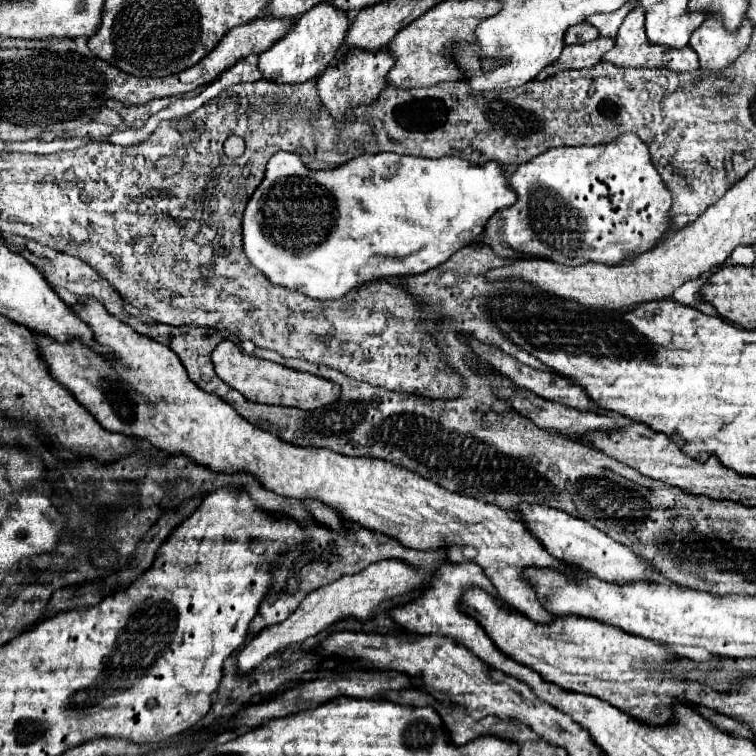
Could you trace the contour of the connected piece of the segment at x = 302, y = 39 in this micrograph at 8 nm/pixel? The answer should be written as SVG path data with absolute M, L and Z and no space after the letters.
M319 3L317 7L313 7L313 11L297 17L291 29L279 41L275 41L267 51L259 55L257 67L263 73L263 79L279 85L297 85L317 77L317 73L321 75L321 71L335 63L347 29L349 17L343 11L333 9L331 3Z

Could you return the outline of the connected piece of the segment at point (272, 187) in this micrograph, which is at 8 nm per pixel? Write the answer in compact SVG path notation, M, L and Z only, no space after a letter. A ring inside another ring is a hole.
M279 151L275 153L265 169L265 177L261 181L261 185L257 187L257 191L251 195L249 203L245 205L245 215L243 215L243 247L245 247L245 255L249 259L249 263L253 263L253 267L257 271L261 271L273 285L279 287L287 287L291 291L301 291L303 295L309 295L311 299L341 299L345 297L345 293L369 283L369 281L379 281L379 279L389 279L389 277L409 277L409 275L419 275L425 273L441 263L445 263L453 253L457 253L461 247L467 247L469 243L473 243L475 239L481 237L485 223L489 221L489 217L499 211L505 209L509 205L515 203L515 193L509 189L499 163L489 161L485 165L473 165L465 159L459 157L439 157L439 159L427 159L427 157L413 157L413 155L397 155L397 153L375 153L375 155L359 155L349 163L343 163L335 169L323 169L323 171L313 171L309 169L305 163L301 163L297 153L285 153ZM391 165L399 165L395 175L389 175L389 167Z

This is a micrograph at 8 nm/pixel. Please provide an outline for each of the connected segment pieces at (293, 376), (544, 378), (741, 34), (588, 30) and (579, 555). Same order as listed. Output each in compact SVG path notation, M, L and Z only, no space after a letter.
M223 339L213 349L213 367L217 371L217 377L223 379L227 385L237 389L241 395L245 395L251 401L257 403L269 403L269 405L287 405L287 407L299 407L299 409L317 409L323 405L329 405L339 399L341 387L329 379L323 379L319 375L303 373L267 359L259 359L255 355L247 355L237 343L231 339Z
M471 341L471 349L477 355L481 355L487 363L491 363L497 371L501 371L503 375L507 375L513 383L517 383L521 389L533 391L533 393L537 393L537 395L541 395L541 397L545 397L549 401L557 401L561 405L569 405L569 407L575 407L575 409L583 409L583 411L593 409L593 411L599 411L599 405L593 403L593 399L589 399L589 395L585 393L585 389L577 387L575 383L569 383L569 379L565 379L565 377L561 377L561 375L557 375L553 371L539 371L539 369L533 369L533 367L527 367L527 365L519 363L517 359L513 359L511 355L501 353L501 351L497 351L497 349L493 349L493 347L485 345L485 343L479 343L479 341Z
M711 15L691 35L689 47L699 55L701 69L717 73L729 67L747 49L751 31L753 31L753 23L745 19L739 31L727 33L721 25L721 19Z
M581 23L581 25L573 25L567 29L565 33L565 45L575 45L575 43L585 43L585 41L593 41L599 37L599 31L589 25L589 23Z
M523 505L521 519L527 523L527 529L545 545L545 549L551 555L603 581L619 583L619 585L635 583L635 581L645 581L645 583L665 581L665 577L661 577L661 573L657 571L657 567L653 567L653 563L633 553L633 549L629 549L627 545L613 541L597 527L591 527L591 523L585 519L577 519L565 511L543 507L543 505Z

